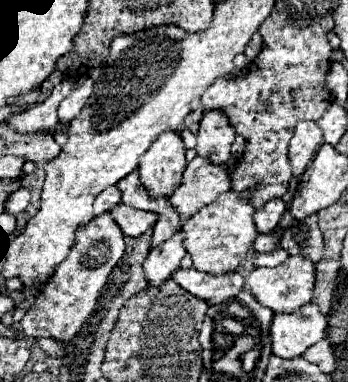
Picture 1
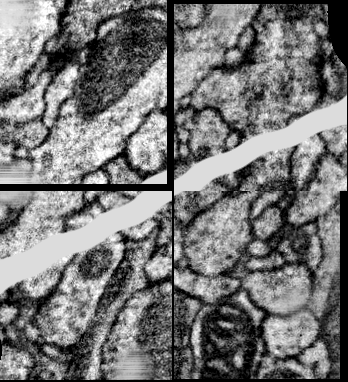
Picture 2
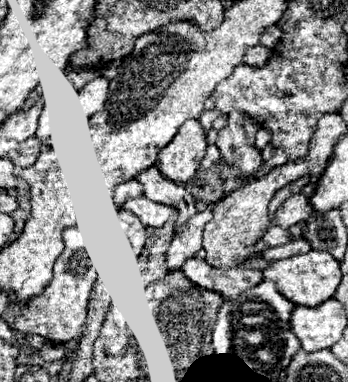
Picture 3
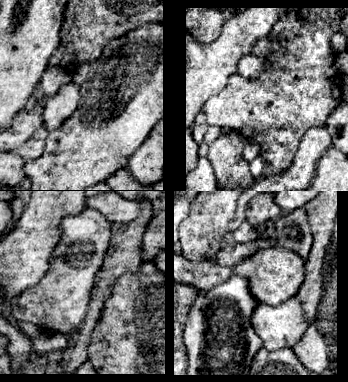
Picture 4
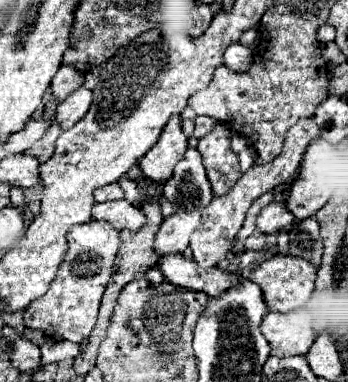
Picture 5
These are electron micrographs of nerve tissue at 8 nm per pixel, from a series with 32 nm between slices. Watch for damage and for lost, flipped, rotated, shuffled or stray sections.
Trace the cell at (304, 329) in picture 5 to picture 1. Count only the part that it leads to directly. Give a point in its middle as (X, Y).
(293, 334)

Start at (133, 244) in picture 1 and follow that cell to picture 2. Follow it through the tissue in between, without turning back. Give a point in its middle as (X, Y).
(83, 373)

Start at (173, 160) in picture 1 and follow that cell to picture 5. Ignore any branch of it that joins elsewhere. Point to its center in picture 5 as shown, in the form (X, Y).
(158, 165)

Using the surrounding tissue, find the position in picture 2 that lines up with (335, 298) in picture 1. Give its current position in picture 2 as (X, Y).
(332, 303)

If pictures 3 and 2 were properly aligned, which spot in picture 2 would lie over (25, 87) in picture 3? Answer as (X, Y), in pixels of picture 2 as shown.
(24, 68)

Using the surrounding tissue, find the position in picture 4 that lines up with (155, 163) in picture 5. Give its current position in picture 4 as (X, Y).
(143, 162)

